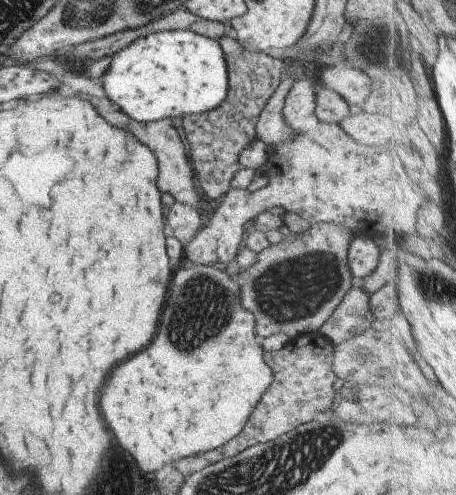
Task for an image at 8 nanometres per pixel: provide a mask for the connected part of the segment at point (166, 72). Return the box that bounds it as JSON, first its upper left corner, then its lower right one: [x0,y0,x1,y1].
[104,29,228,122]

